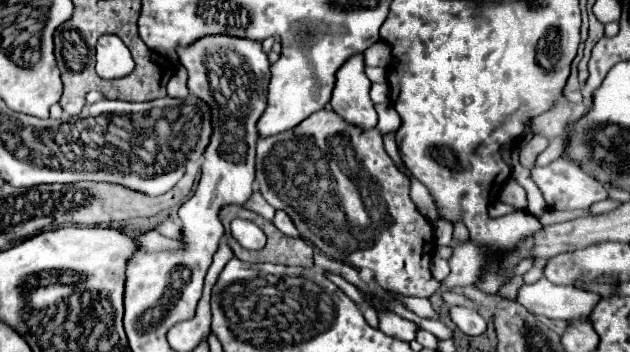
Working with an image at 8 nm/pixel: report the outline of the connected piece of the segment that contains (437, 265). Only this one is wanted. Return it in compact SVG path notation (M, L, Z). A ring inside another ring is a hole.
M436 258L432 260L432 276L442 282L446 276L450 274L450 266L448 266L448 260L442 260L442 258Z

